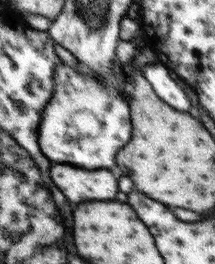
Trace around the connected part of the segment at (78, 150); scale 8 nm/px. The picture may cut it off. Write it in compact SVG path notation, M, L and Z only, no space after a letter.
M119 62L114 67L114 73L98 75L98 79L86 75L84 71L76 71L66 63L58 63L54 73L54 93L42 111L40 129L38 129L38 143L42 153L54 163L68 163L84 169L110 169L118 177L122 169L116 167L116 153L130 141L130 131L132 131L129 103L122 103L124 99L122 92L127 81L128 77Z

